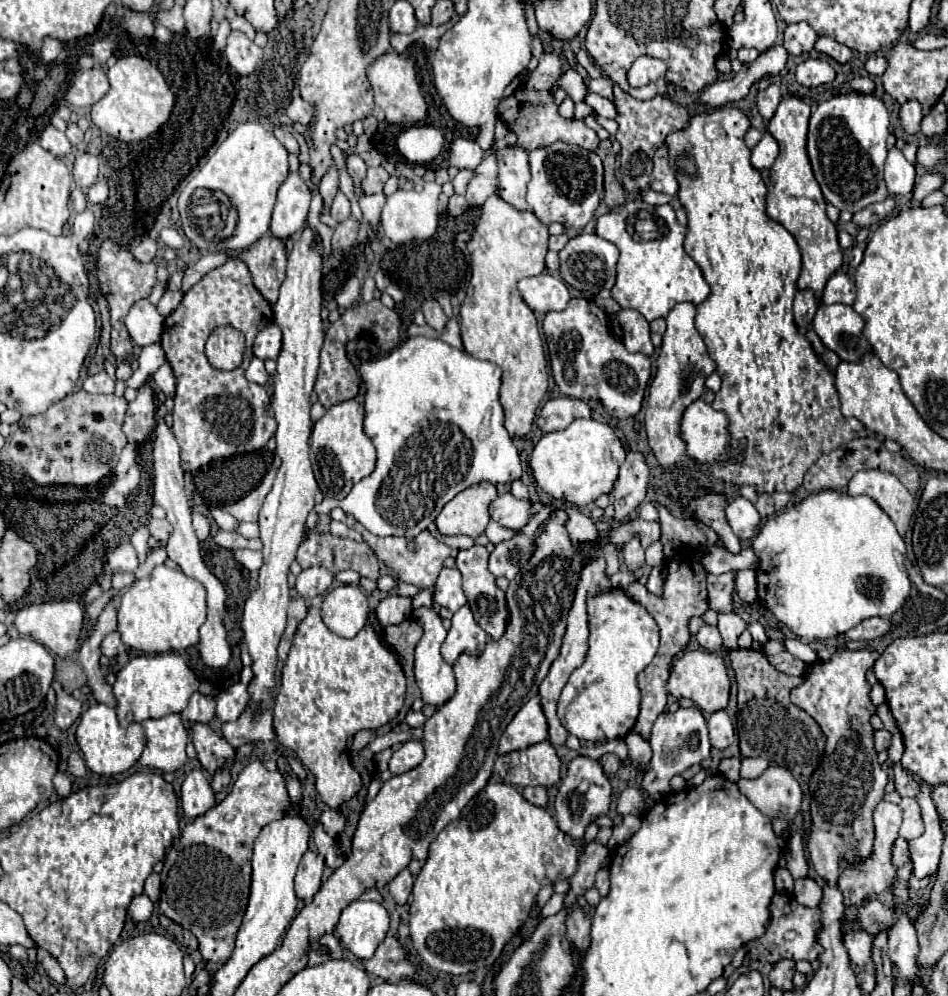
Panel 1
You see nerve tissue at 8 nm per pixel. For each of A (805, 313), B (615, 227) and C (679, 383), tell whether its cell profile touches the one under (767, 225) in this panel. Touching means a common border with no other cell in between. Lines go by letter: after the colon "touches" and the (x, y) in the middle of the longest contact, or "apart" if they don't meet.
A: touches (792, 313)
B: touches (697, 265)
C: touches (704, 341)

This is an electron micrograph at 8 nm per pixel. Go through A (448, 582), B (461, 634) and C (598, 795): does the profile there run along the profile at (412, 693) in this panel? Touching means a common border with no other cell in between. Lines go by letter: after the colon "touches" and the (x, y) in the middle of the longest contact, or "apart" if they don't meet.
A: apart
B: apart
C: apart

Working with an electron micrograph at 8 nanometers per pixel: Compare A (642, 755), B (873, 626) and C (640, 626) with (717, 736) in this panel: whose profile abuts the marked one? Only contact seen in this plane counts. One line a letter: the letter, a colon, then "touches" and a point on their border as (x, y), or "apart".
A: apart
B: apart
C: apart

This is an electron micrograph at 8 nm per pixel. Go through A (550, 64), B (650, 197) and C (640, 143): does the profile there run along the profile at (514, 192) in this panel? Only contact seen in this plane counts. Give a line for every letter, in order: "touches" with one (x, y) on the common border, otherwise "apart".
A: touches (523, 147)
B: apart
C: apart

